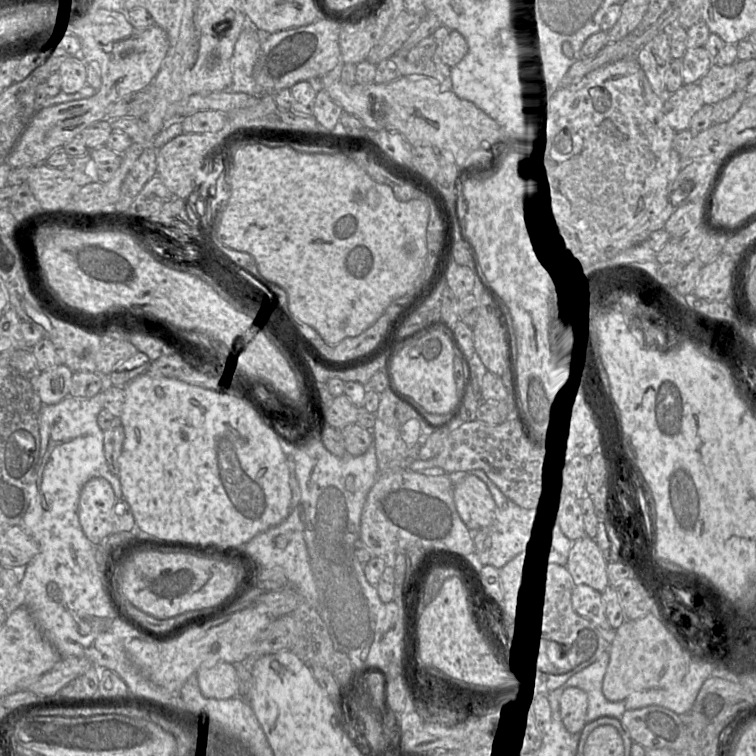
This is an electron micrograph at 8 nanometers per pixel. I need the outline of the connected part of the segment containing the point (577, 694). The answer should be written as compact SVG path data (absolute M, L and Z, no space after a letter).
M568 687L562 692L559 705L565 729L571 734L579 734L586 724L587 694L579 688Z

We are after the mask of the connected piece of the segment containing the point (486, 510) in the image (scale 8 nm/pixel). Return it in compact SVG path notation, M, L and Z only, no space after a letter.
M471 473L454 486L453 500L470 531L481 530L495 517L496 504L487 485Z

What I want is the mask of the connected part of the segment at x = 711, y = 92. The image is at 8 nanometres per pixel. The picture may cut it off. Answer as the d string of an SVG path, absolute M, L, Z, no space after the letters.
M713 64L698 82L704 105L714 106L738 90L737 74L734 66Z

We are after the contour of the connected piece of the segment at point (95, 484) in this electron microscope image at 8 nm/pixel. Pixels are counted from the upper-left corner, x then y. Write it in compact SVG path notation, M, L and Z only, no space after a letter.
M94 477L82 487L78 506L79 522L93 544L99 544L114 532L112 509L115 500L110 483L102 477Z

